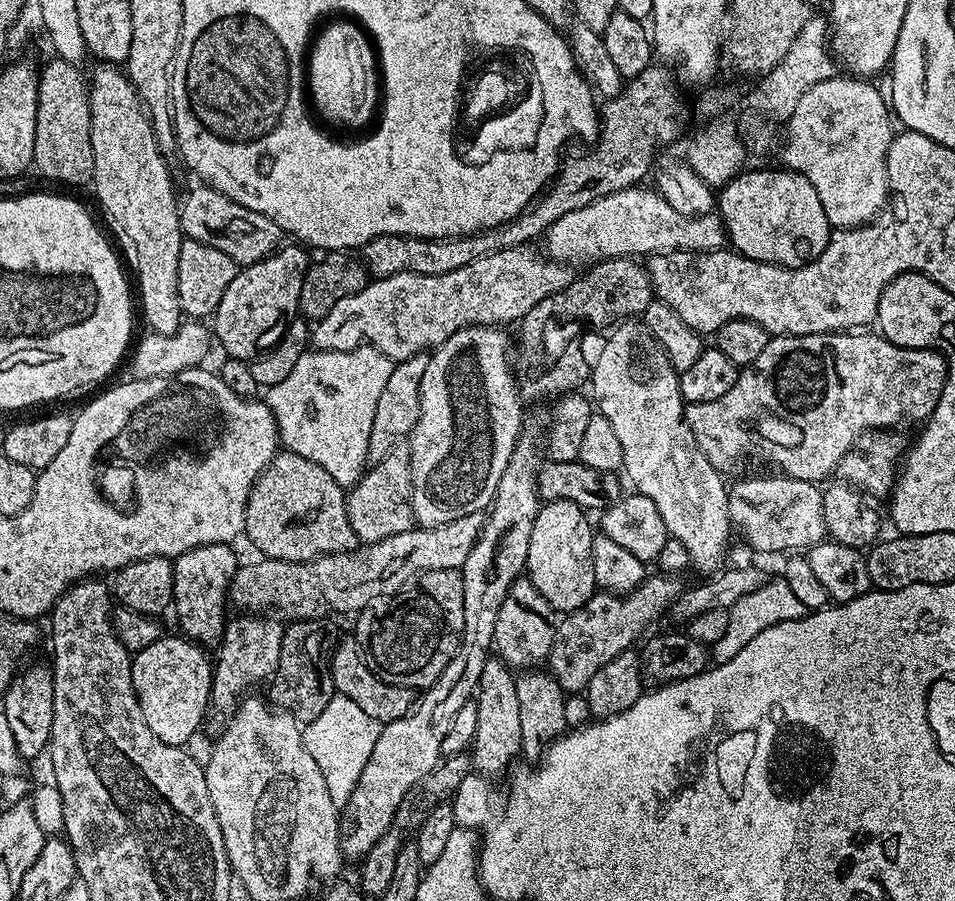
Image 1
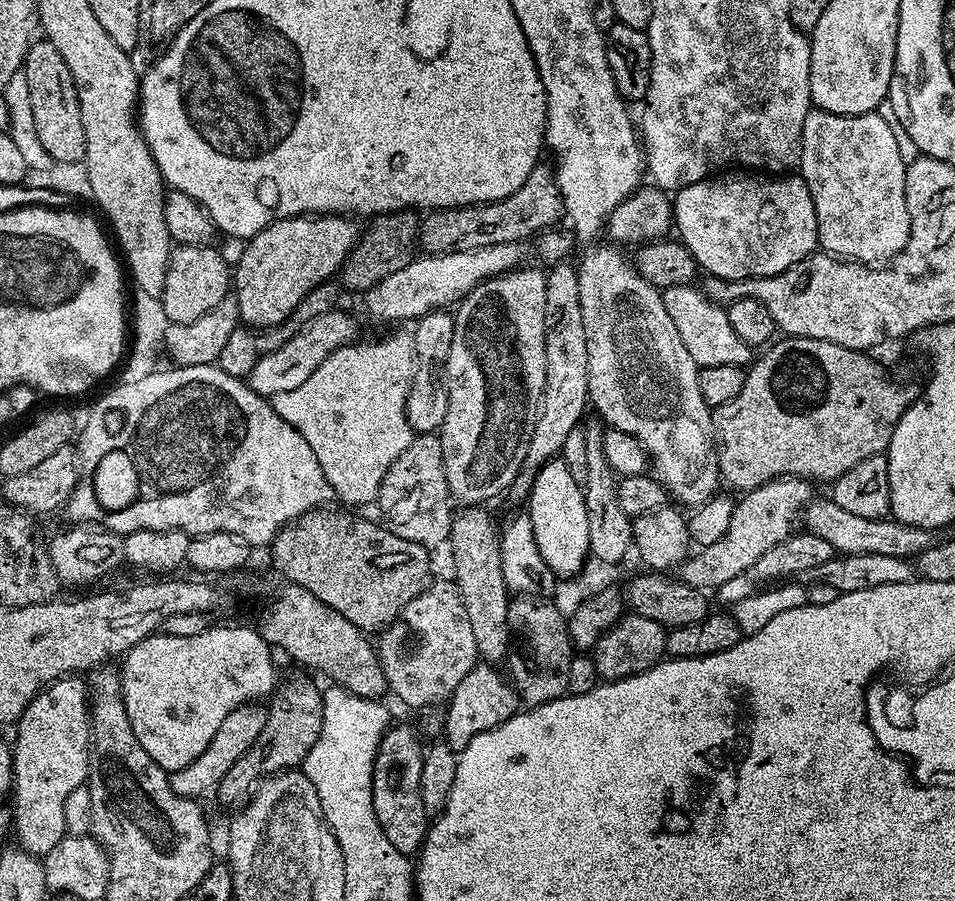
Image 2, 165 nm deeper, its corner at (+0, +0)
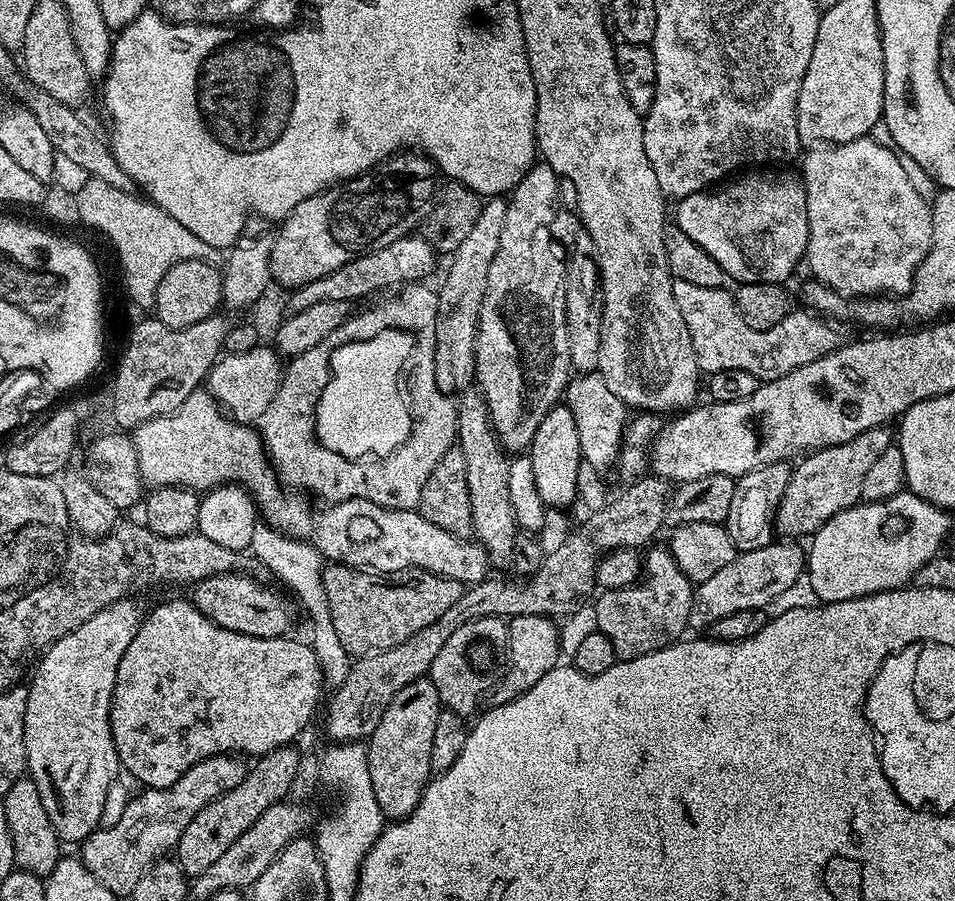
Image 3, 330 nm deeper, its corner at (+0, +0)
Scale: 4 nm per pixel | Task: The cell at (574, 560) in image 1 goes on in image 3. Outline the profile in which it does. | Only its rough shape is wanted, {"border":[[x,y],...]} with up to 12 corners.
{"border":[[561,402],[526,455],[549,509],[576,504],[582,459],[574,414]]}

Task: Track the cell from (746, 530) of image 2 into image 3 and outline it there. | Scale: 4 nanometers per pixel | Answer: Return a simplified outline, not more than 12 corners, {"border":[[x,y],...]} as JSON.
{"border":[[891,427],[805,455],[774,513],[784,538],[811,537],[861,503]]}

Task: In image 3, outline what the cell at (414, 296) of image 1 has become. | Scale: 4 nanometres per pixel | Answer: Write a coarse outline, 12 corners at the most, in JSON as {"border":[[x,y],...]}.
{"border":[[275,347],[221,355],[206,391],[255,425],[278,394]]}

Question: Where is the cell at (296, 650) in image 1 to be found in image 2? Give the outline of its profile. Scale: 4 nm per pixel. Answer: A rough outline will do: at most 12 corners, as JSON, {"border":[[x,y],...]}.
{"border":[[292,676],[254,746],[216,789],[243,807],[261,778],[297,769],[322,732],[324,693]]}

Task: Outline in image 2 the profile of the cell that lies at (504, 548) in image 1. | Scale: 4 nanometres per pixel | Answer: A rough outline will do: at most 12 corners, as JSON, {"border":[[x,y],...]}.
{"border":[[578,268],[546,272],[546,386],[507,491],[527,501],[590,408]]}

